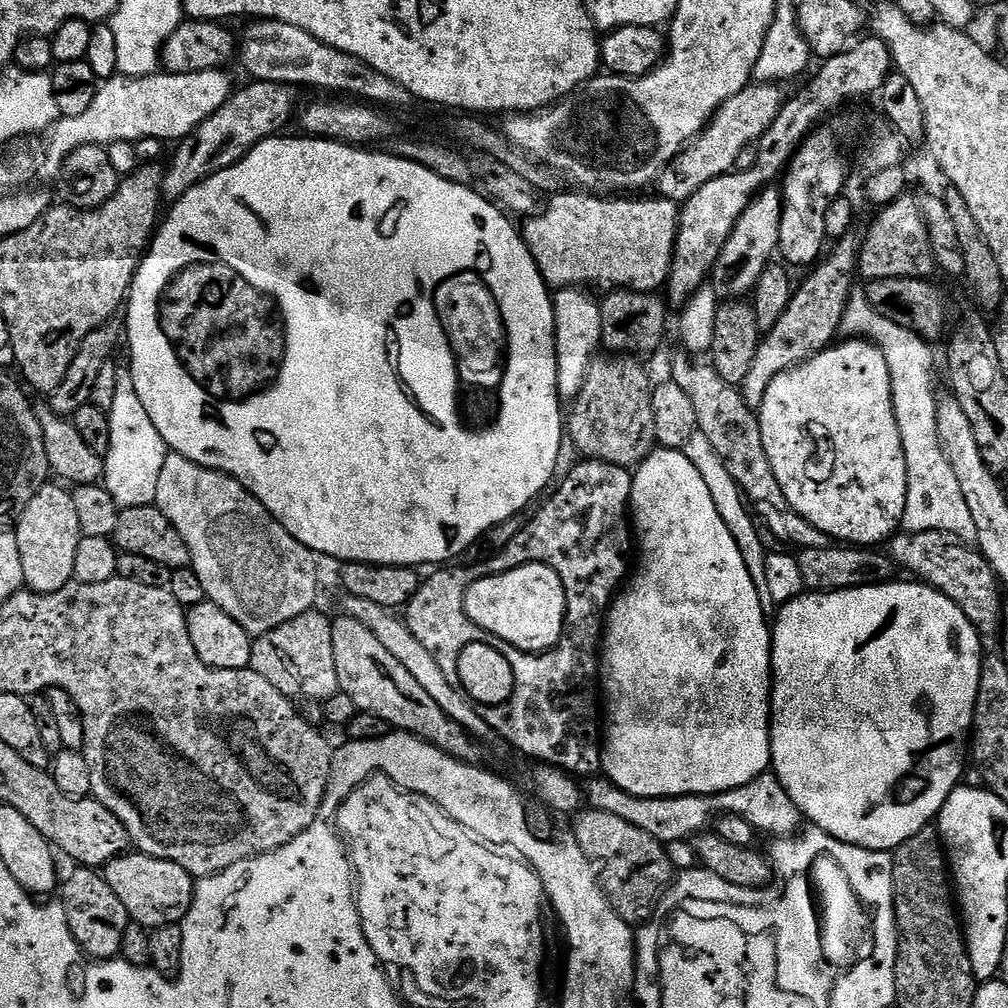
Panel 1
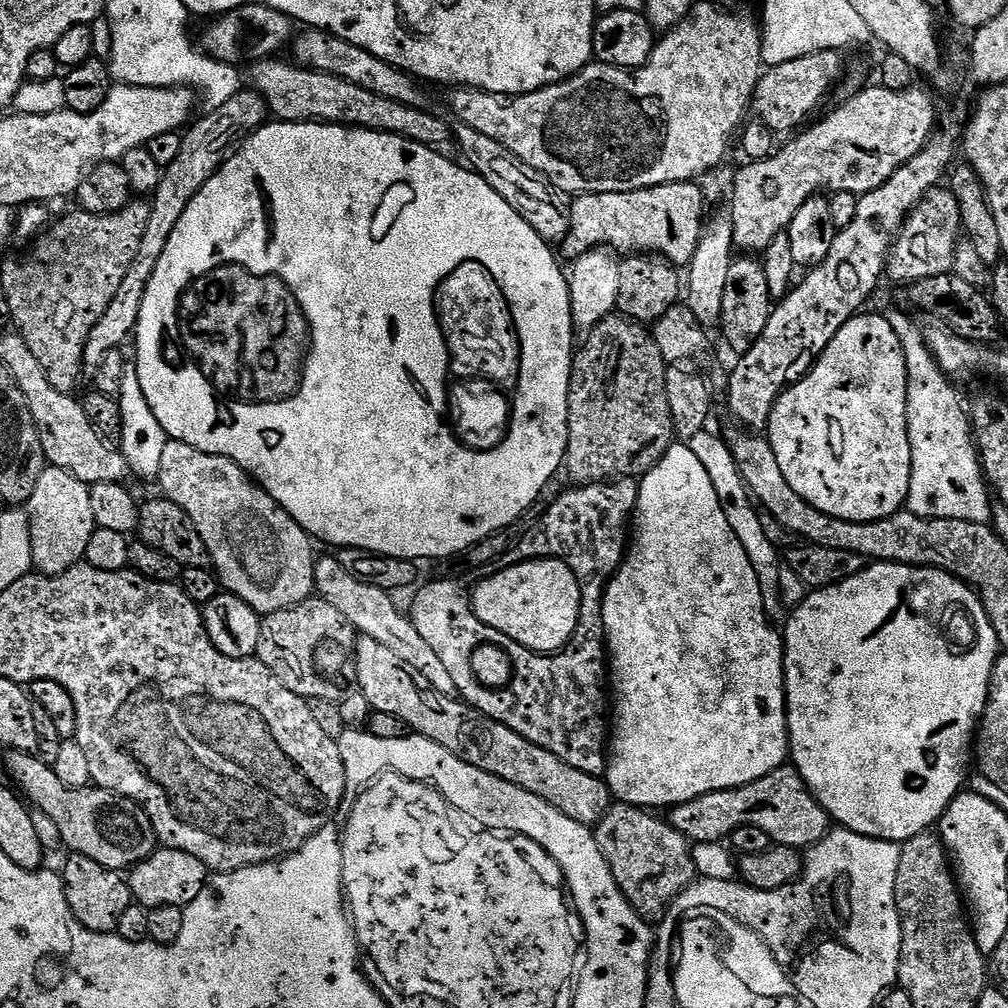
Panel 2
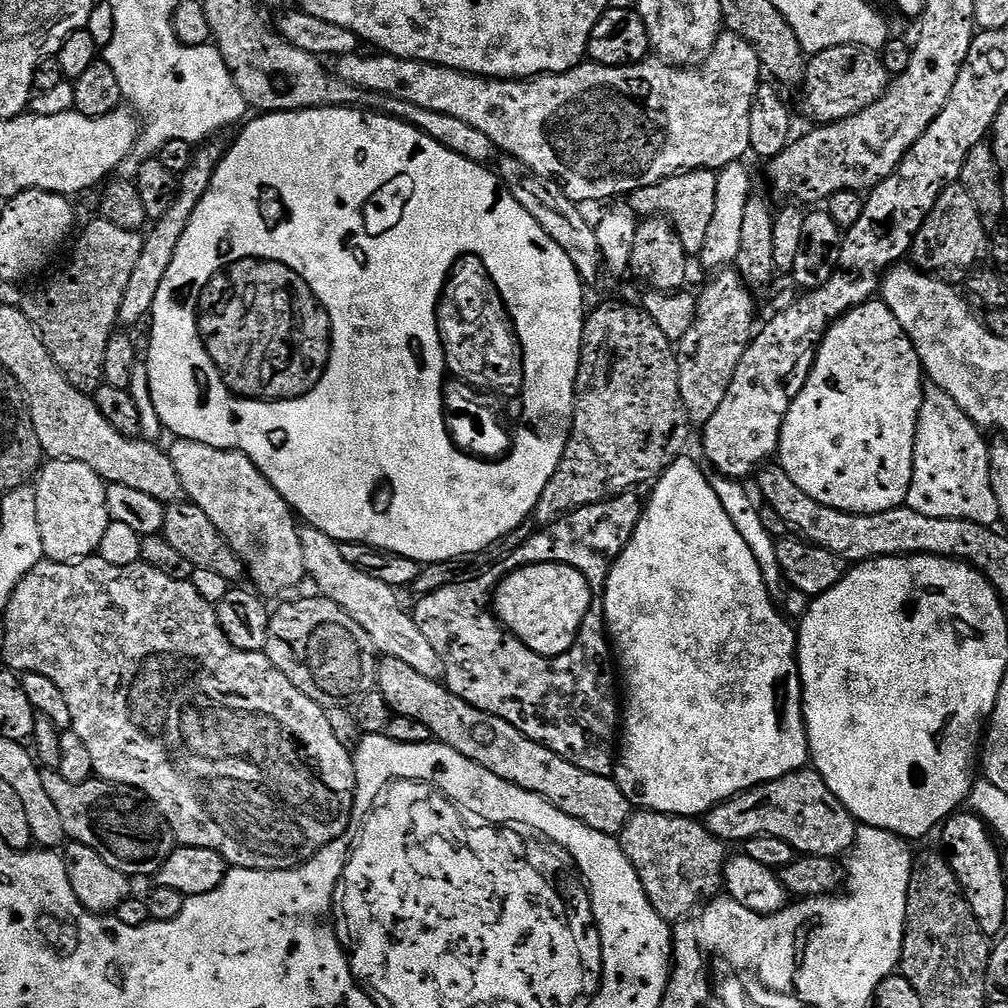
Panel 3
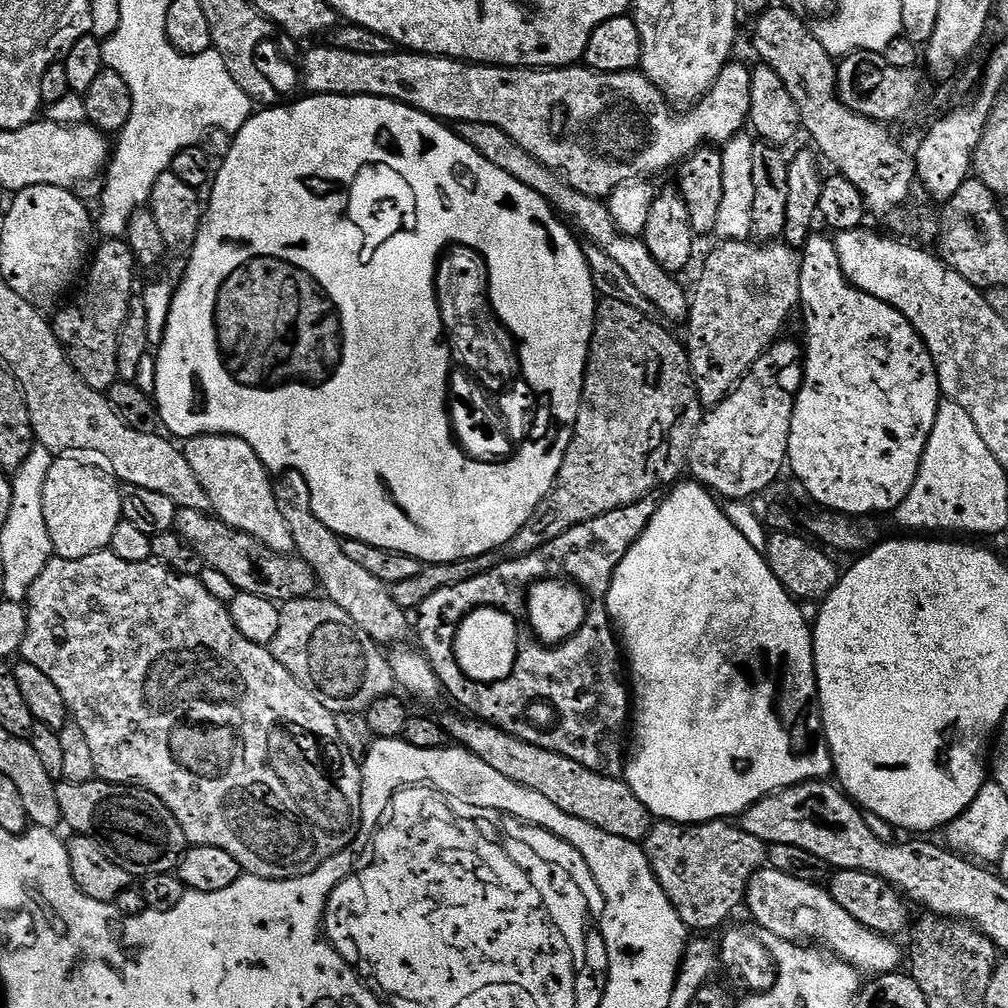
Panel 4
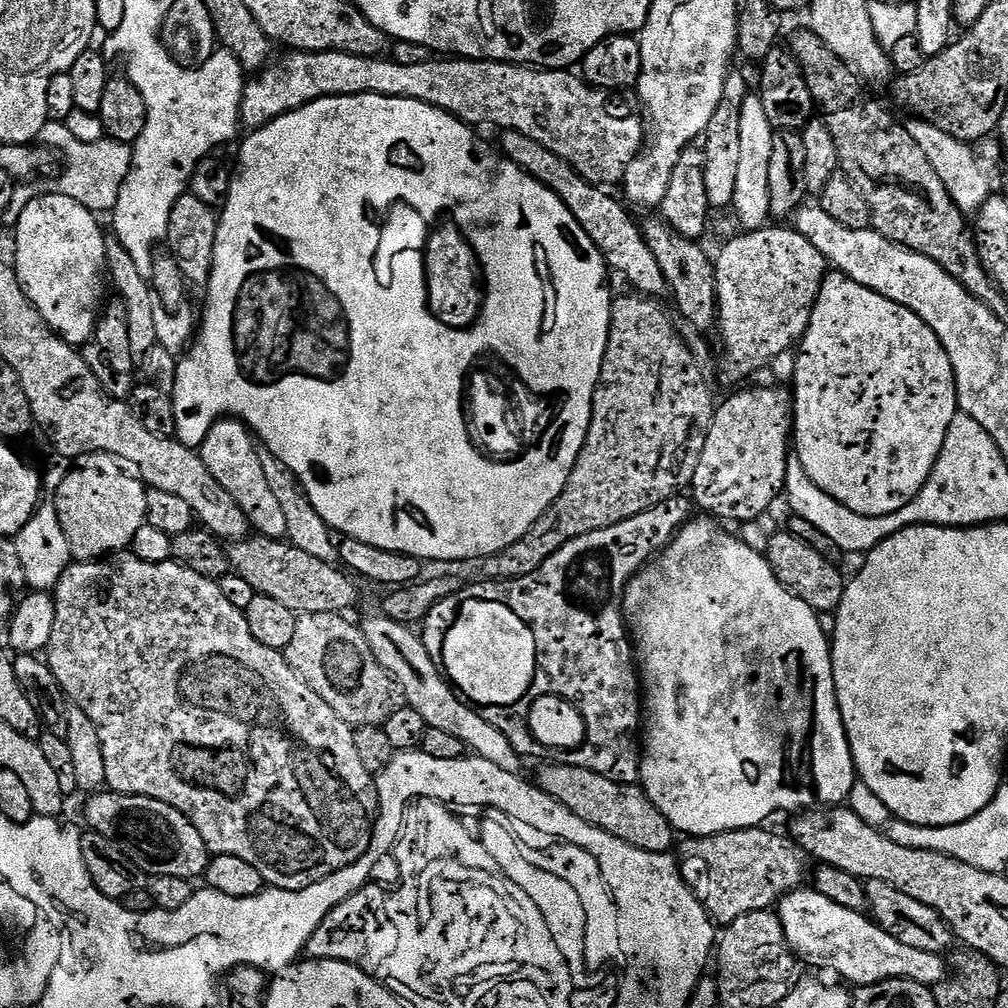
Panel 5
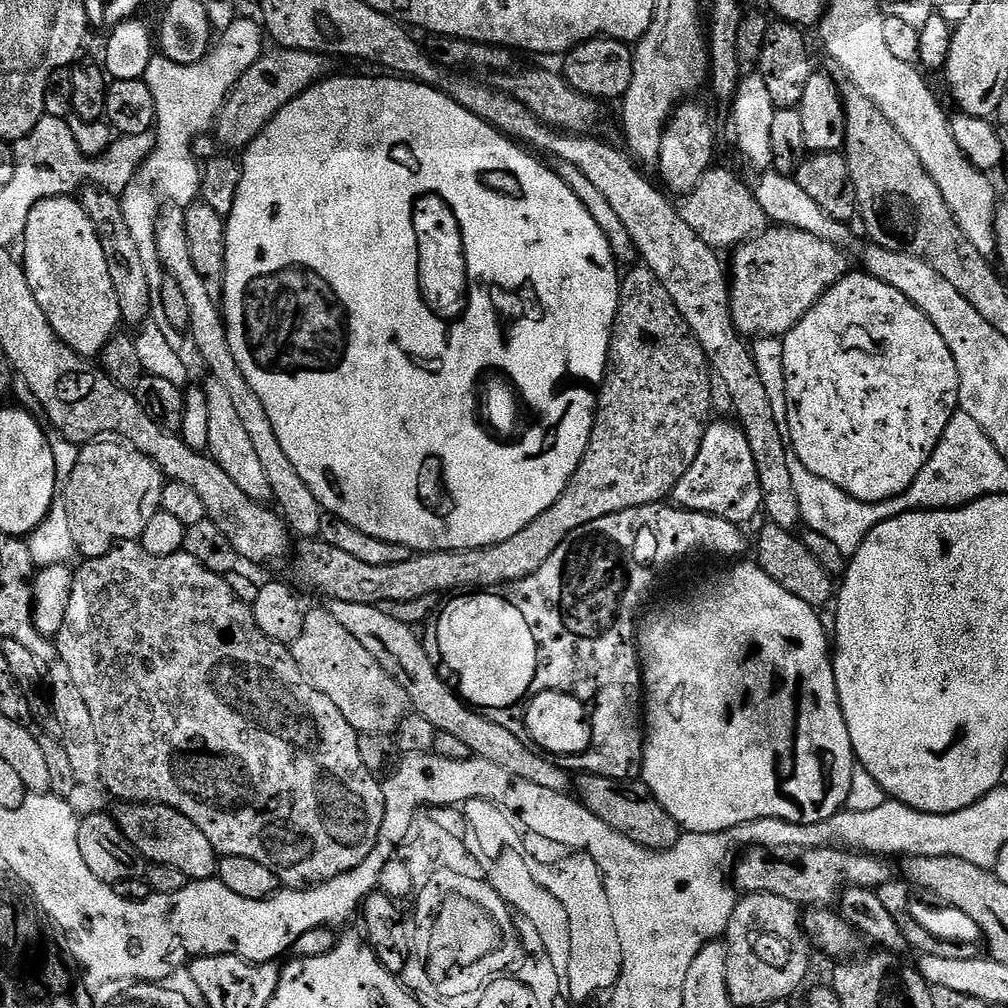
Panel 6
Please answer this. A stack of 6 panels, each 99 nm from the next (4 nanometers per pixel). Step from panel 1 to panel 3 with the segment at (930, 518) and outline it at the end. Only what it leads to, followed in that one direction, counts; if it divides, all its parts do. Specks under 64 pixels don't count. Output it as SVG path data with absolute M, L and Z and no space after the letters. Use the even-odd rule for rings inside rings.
M925 387L922 410L918 414L907 507L926 514L926 518L958 518L995 525L1000 518L1000 507L998 498L994 498L994 486L990 484L989 441L983 435L943 388Z

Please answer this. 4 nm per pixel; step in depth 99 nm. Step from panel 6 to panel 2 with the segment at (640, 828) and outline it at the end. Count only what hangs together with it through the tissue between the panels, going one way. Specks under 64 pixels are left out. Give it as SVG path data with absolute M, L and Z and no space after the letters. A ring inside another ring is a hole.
M360 636L356 642L356 682L359 692L366 694L366 702L370 702L373 712L402 718L415 735L438 742L438 746L450 750L450 754L462 758L462 762L486 770L486 774L502 778L530 794L538 794L538 798L562 810L566 818L574 818L576 824L599 824L614 803L607 783L601 777L591 776L583 768L562 762L558 754L542 750L542 746L522 738L522 734L482 714L471 704L461 703L456 696L434 690L414 666L402 662L394 650L369 636Z

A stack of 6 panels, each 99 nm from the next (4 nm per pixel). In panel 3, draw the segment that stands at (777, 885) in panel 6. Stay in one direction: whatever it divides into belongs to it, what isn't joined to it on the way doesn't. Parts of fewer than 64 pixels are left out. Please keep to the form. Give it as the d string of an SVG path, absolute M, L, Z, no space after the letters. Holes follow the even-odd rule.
M636 810L621 830L619 842L626 858L638 870L642 886L663 920L679 922L690 917L705 902L721 895L724 866L730 855L725 841L719 840L699 819L667 816L665 812Z

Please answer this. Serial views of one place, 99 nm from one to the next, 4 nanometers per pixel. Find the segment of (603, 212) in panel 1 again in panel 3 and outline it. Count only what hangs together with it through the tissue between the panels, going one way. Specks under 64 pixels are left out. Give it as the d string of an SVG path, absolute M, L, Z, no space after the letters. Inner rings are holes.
M701 170L698 172L682 172L671 176L654 186L640 188L631 193L632 209L641 217L663 216L674 226L678 238L682 238L682 246L688 251L689 257L699 257L706 246L706 226L714 218L714 201L718 194L716 172Z

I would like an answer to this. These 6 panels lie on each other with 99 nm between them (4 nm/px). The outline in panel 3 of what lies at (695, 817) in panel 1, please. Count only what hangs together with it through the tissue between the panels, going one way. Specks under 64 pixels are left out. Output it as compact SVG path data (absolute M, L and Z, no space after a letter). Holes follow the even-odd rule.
M811 766L759 784L757 788L739 792L730 800L723 800L706 813L706 826L710 834L725 842L743 842L755 836L773 836L782 838L782 842L790 842L798 854L833 858L851 853L858 827L850 810L846 810L846 806L834 798L830 786L826 786L824 779Z

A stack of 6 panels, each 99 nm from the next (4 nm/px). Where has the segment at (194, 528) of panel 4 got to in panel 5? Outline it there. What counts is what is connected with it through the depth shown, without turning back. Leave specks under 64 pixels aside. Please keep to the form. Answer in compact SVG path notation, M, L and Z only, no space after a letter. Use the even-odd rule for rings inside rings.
M249 534L242 540L231 541L226 548L230 568L244 578L256 594L278 598L278 602L293 610L348 610L344 608L355 602L352 580L339 563L310 554L287 539L271 540L268 536L271 535Z

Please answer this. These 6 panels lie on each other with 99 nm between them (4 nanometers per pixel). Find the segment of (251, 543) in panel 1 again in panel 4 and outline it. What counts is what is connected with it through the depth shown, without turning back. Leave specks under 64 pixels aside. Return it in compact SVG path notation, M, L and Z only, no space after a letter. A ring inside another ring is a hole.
M196 434L185 440L188 441L182 444L184 457L198 482L202 482L202 490L206 490L210 498L216 519L258 538L261 544L270 546L270 550L291 553L294 534L290 534L290 526L286 526L286 518L282 518L278 502L274 502L273 477L252 447L237 436Z

